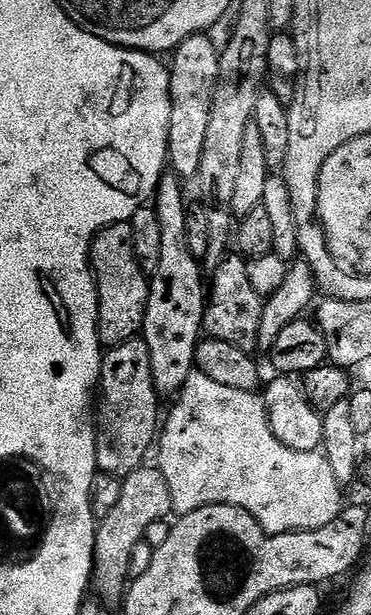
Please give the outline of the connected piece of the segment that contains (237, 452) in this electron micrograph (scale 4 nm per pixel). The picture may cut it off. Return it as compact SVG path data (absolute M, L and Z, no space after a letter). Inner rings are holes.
M192 371L189 379L183 384L181 392L178 394L175 406L171 409L171 414L166 414L165 420L161 425L161 432L157 437L157 453L159 449L159 461L157 468L165 475L165 483L169 483L171 492L171 508L176 514L192 513L206 505L232 505L238 509L245 510L253 519L259 521L259 526L272 537L282 533L311 533L314 529L325 527L333 523L341 516L341 504L339 505L339 492L341 486L337 475L333 475L333 467L329 467L326 456L322 452L298 453L273 435L273 431L267 422L267 407L264 398L258 392L250 393L249 391L237 391L233 387L225 387L221 383L216 383L214 379L209 379L209 375L198 371Z

